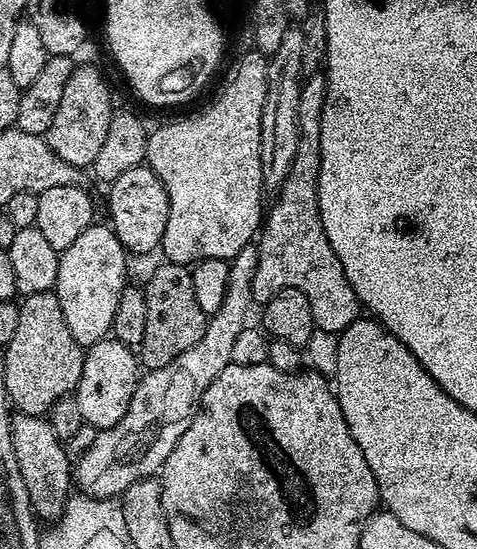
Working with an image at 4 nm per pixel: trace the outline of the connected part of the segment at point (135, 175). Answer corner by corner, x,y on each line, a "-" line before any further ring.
147,165
127,169
115,177
115,181
108,184
109,191
109,219
108,226
119,237
119,241
125,247
130,256
149,255
160,248
163,241
163,233
167,229
167,217
169,216
169,198
167,189
159,177

